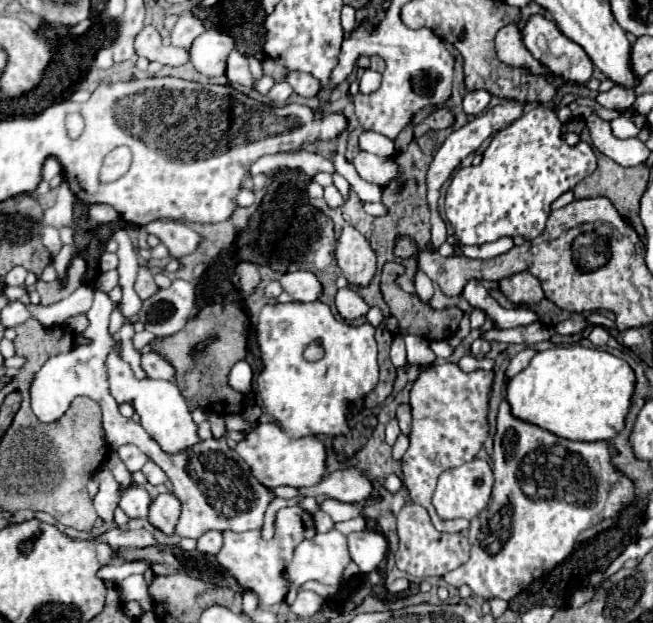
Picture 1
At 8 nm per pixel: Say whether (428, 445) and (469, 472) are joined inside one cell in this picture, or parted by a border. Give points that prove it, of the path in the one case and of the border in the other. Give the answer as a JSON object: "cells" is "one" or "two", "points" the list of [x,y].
{"cells":"two","points":[[433,496],[438,479],[444,471],[460,467],[460,465],[469,463],[480,456]]}

